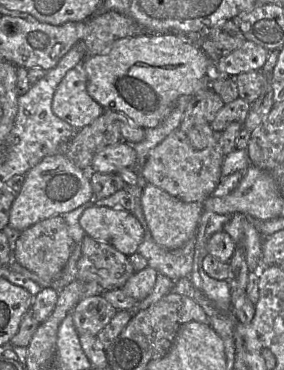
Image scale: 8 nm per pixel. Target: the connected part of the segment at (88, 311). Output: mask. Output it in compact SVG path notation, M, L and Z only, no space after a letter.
M101 294L80 299L73 308L73 322L78 334L97 334L118 310Z

